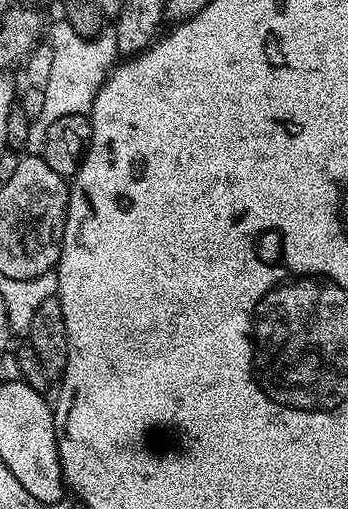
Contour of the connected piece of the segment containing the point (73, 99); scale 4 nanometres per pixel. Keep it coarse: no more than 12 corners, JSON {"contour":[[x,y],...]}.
{"contour":[[66,20],[48,30],[45,93],[88,114],[119,57],[113,29],[80,37]]}

